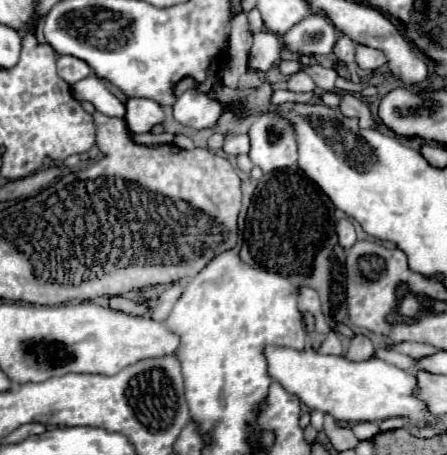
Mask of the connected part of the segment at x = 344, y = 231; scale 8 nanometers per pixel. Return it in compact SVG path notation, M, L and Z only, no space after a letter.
M348 219L338 221L338 237L340 237L340 245L344 249L350 249L356 243L356 229Z

